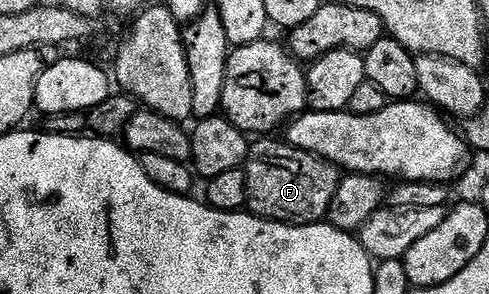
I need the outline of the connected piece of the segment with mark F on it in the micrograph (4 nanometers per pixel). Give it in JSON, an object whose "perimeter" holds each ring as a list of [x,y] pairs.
{"perimeter":[[[257,138],[249,145],[249,157],[243,165],[247,178],[248,211],[263,220],[274,220],[280,224],[319,224],[329,215],[331,198],[335,198],[335,190],[339,186],[342,173],[336,164],[319,158],[310,152],[293,148],[287,142],[281,144],[277,138]]]}

